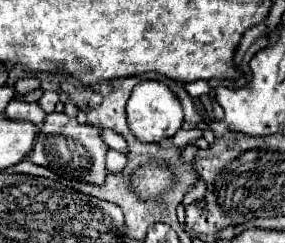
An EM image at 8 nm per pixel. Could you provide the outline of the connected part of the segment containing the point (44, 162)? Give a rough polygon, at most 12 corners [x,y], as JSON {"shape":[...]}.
{"shape":[[47,114],[29,160],[103,186],[101,130]]}

